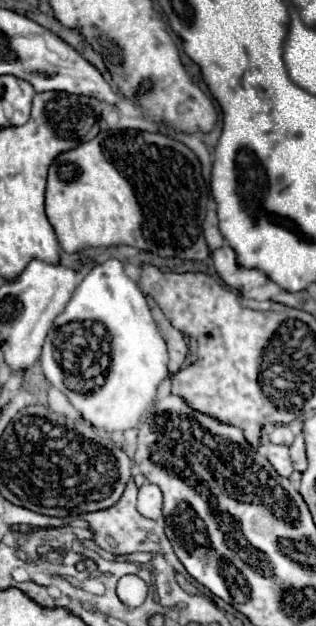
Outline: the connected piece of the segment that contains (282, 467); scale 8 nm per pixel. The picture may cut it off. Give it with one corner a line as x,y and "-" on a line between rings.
272,444
272,446
268,448
266,456
268,456
270,464
274,466
274,470
276,470
280,476
288,478
288,476
294,472
292,462
290,462
290,456
288,456
288,446
276,446
276,444

